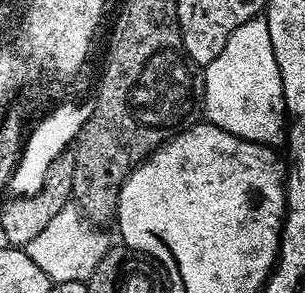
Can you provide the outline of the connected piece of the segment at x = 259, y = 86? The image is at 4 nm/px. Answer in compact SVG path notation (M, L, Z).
M257 17L238 25L214 61L203 68L204 98L202 115L218 129L251 143L276 145L286 135L286 112L282 73L274 61L268 20Z

